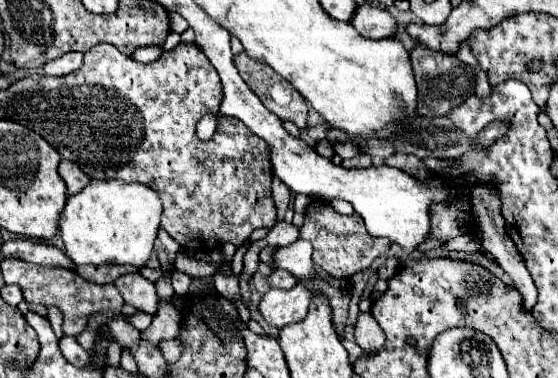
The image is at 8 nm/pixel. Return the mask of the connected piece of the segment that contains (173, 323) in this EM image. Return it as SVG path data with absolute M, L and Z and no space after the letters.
M169 277L157 281L155 287L157 287L157 295L159 295L159 309L157 309L155 321L143 333L143 337L151 344L158 345L162 340L177 339L179 337L183 315L169 303L169 299L175 295Z

